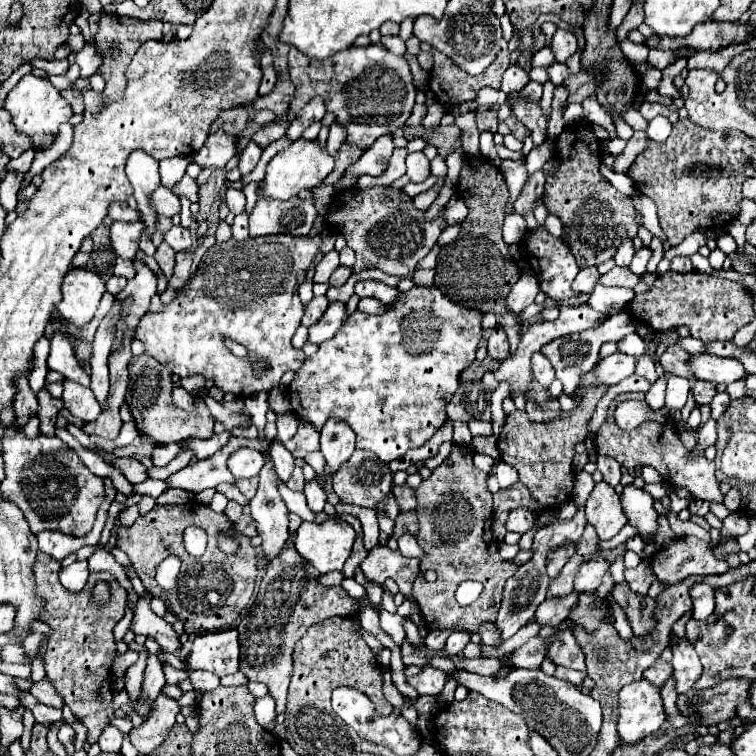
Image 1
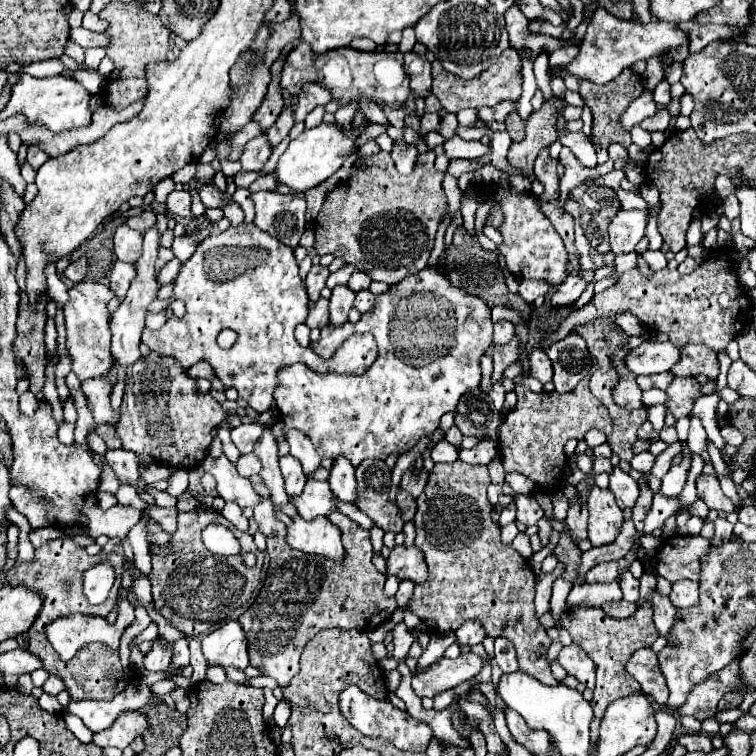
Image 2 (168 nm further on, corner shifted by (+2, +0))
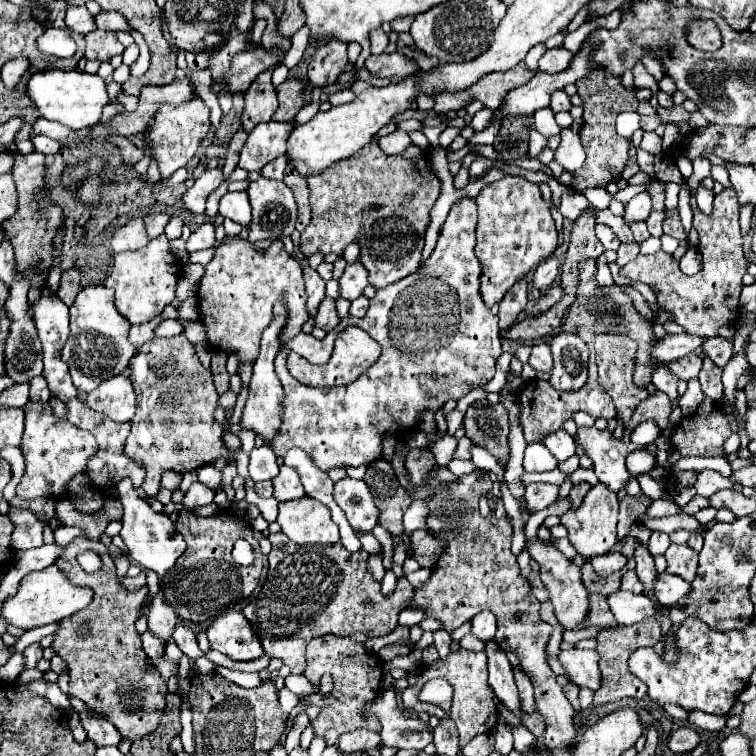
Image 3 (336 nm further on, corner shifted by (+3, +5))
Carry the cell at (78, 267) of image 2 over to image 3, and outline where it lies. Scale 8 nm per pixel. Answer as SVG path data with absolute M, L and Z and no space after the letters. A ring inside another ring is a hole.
M76 267L68 269L62 279L60 279L60 287L58 287L58 297L70 307L72 301L76 299L76 293L80 291L80 271Z

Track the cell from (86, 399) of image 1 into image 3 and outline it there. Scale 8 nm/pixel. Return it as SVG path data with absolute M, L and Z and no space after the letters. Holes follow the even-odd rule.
M118 375L102 381L86 399L84 405L108 415L112 421L130 421L136 411L134 389L128 375Z

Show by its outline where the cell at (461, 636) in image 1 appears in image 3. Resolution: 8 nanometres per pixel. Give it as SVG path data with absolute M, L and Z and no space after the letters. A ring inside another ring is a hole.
M482 611L472 619L472 633L482 639L482 641L490 641L496 633L496 617L492 611Z

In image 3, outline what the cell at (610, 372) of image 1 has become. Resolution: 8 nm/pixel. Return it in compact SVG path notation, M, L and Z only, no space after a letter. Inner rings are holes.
M690 333L668 335L660 343L656 343L656 347L652 349L652 357L658 359L660 363L670 363L670 361L676 361L676 359L686 357L688 353L696 351L698 347L704 345L704 341L706 341L706 337L696 337Z

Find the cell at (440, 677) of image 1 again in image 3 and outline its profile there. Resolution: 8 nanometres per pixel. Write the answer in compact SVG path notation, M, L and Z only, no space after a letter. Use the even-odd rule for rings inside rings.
M458 649L454 653L450 653L446 659L438 659L436 663L432 665L422 665L420 667L420 675L418 675L418 681L416 685L410 685L404 693L402 693L402 699L404 699L404 705L416 713L428 713L428 715L434 715L438 719L444 719L444 717L452 717L456 727L458 727L458 735L460 735L460 747L468 745L476 735L482 735L482 733L490 733L496 723L498 723L498 711L496 711L496 703L494 703L494 693L492 693L492 687L488 685L488 671L486 671L486 655L484 653L474 653L474 651L468 651L468 649ZM436 677L446 677L452 687L454 687L454 703L452 703L452 711L450 715L446 715L442 709L434 707L434 705L426 705L426 703L420 703L416 699L420 687L430 681L430 679L436 679Z

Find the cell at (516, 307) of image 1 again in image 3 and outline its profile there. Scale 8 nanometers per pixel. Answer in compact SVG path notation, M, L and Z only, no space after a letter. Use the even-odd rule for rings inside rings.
M550 257L548 261L544 261L544 265L538 265L536 271L534 271L534 279L532 279L532 285L540 291L546 291L554 285L556 277L560 273L560 263L556 257Z

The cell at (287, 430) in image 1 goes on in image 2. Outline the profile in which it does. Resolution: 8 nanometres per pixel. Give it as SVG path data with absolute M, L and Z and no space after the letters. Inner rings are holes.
M287 430L283 434L283 438L287 440L287 444L291 448L291 456L295 456L299 462L303 462L305 474L311 474L313 470L317 470L321 466L321 456L313 448L313 442L309 442L309 438L305 438L305 434L299 434L297 430Z

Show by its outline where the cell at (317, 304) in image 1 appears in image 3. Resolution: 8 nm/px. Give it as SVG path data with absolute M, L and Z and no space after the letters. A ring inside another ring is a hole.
M326 297L316 313L316 327L324 329L324 331L332 331L338 323L340 323L340 317L336 313L336 303L334 303L334 299Z

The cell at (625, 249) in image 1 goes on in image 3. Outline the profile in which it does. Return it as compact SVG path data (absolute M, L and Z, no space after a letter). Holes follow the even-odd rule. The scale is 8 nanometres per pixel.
M644 191L644 193L640 193L640 195L636 195L636 197L630 199L630 203L628 203L626 211L624 211L624 219L626 219L628 225L632 221L646 221L648 215L650 215L650 211L652 211L650 195L648 195L648 191Z

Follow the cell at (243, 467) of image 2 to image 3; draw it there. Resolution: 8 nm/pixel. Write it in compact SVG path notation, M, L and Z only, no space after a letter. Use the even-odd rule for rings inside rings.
M270 445L254 447L250 453L250 479L252 481L268 481L278 475L278 463L276 455L270 449Z

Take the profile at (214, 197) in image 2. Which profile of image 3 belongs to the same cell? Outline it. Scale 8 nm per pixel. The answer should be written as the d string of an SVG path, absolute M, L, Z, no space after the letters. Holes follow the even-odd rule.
M244 191L242 193L226 193L220 199L220 215L228 217L228 219L232 219L232 221L236 221L248 229L252 223L248 195Z

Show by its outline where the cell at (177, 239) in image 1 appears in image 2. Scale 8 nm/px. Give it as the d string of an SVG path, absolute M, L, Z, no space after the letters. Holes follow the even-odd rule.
M177 236L177 238L173 240L171 250L173 250L173 254L175 254L181 262L187 262L189 256L193 256L197 244L199 244L199 242L195 242L191 236Z

